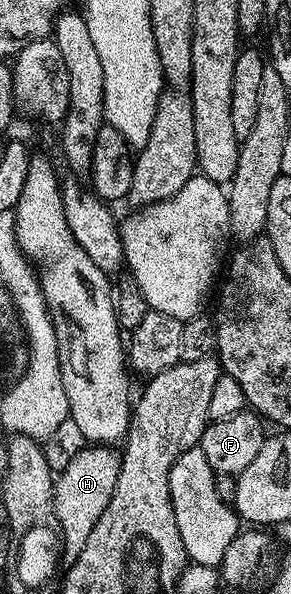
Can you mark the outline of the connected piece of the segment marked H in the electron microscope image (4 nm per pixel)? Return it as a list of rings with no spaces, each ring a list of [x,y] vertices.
[[[87,447],[69,462],[68,468],[59,472],[55,480],[52,505],[58,521],[56,525],[60,532],[61,547],[64,545],[58,557],[63,570],[76,563],[81,550],[87,544],[89,534],[95,528],[96,521],[108,507],[112,493],[115,492],[121,462],[111,451],[113,450],[108,447]]]

